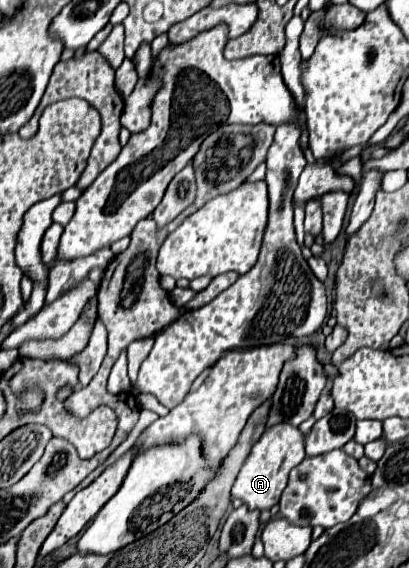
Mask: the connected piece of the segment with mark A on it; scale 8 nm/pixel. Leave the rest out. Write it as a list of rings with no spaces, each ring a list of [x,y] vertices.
[[[281,423],[275,427],[267,427],[265,433],[261,435],[261,439],[253,445],[249,457],[245,459],[231,495],[241,499],[251,511],[253,509],[271,509],[273,505],[279,503],[279,497],[287,485],[287,477],[289,471],[299,465],[305,459],[305,437],[299,431],[299,427],[291,427],[289,423]]]

